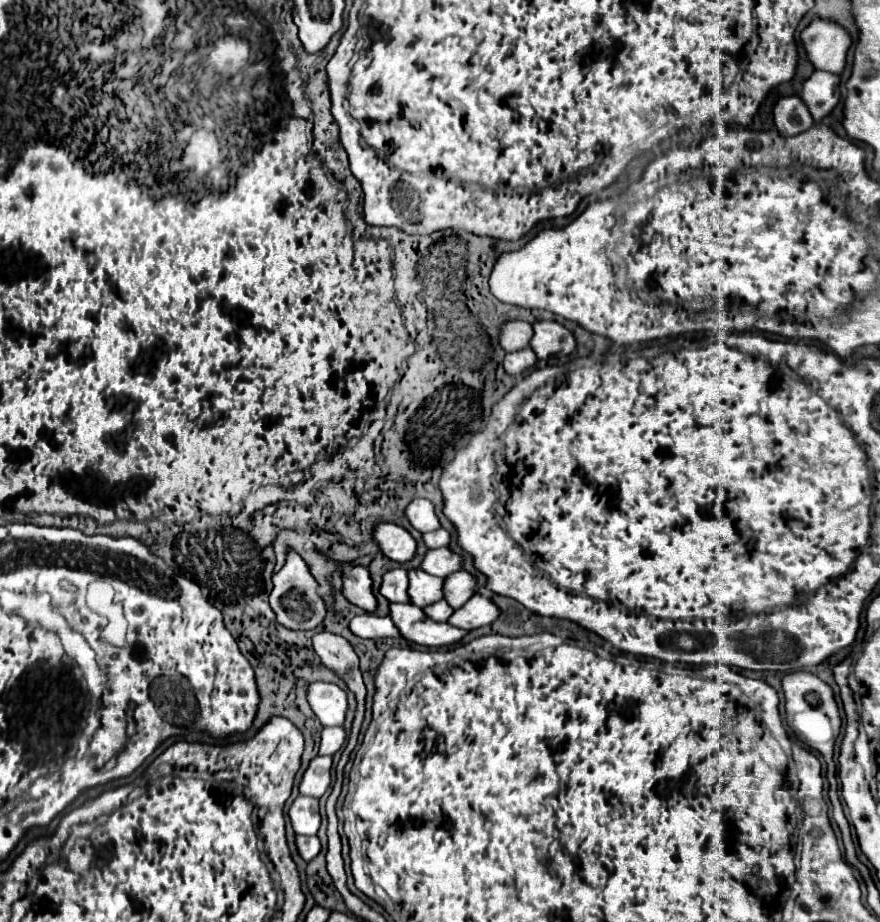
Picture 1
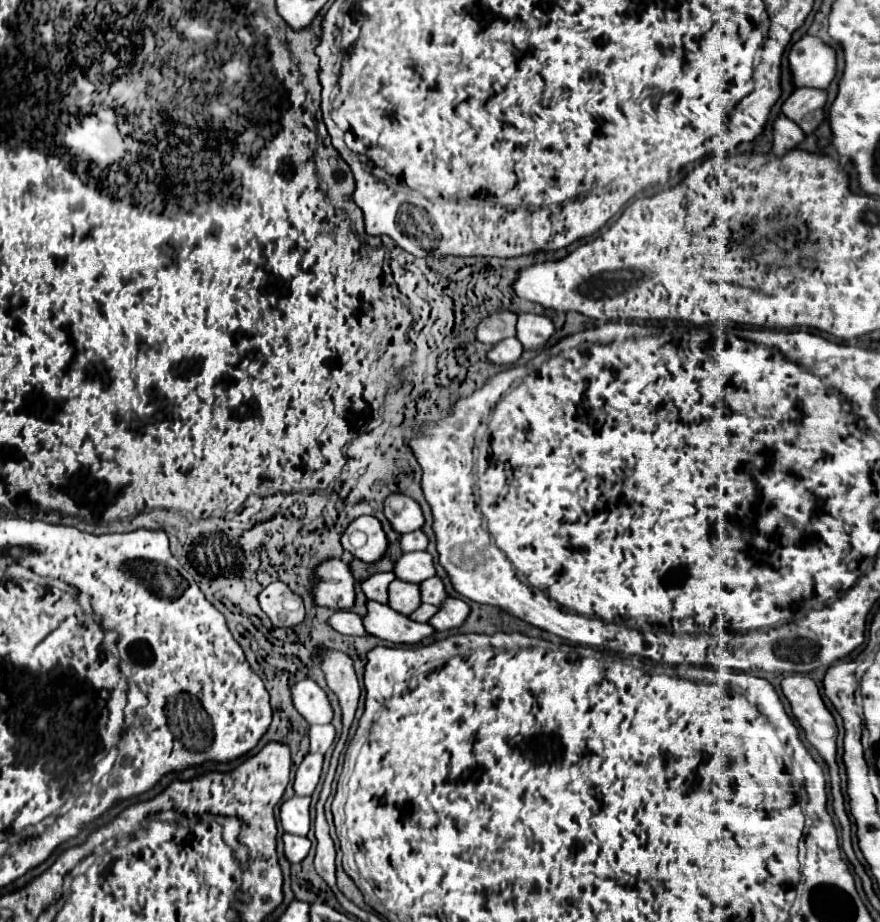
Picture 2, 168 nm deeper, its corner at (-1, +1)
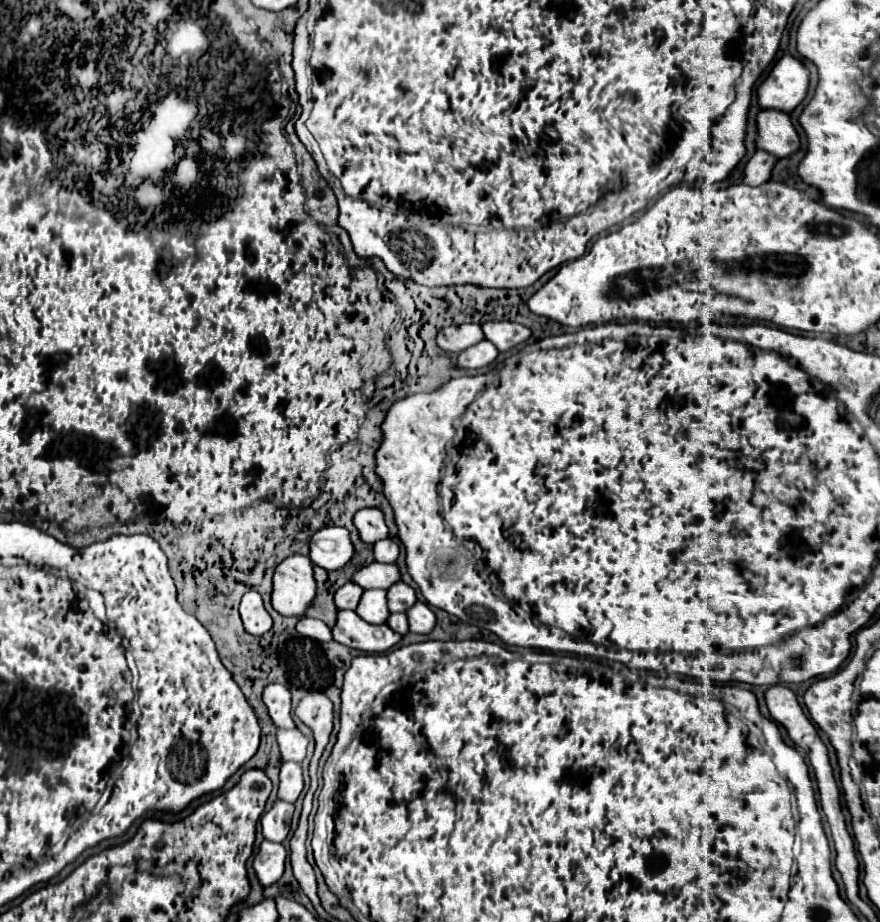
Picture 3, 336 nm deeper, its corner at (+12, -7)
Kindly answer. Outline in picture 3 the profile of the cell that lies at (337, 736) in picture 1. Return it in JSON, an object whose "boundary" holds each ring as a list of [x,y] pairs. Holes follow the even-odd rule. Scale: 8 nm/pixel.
{"boundary":[[[278,729],[276,741],[278,741],[278,747],[280,747],[282,761],[302,763],[302,759],[306,757],[308,739],[298,729]]]}

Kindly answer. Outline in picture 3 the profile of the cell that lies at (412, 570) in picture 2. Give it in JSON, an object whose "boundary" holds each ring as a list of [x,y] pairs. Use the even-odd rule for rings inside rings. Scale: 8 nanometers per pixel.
{"boundary":[[[370,563],[366,567],[356,569],[356,573],[352,575],[350,581],[360,585],[362,589],[388,589],[392,583],[400,581],[400,573],[394,563],[390,563],[390,565]]]}

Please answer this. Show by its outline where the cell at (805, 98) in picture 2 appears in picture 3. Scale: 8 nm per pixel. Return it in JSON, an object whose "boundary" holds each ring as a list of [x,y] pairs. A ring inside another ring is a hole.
{"boundary":[[[760,111],[756,117],[756,147],[774,155],[776,159],[784,159],[792,155],[800,147],[800,139],[796,129],[790,123],[790,115],[782,111]]]}

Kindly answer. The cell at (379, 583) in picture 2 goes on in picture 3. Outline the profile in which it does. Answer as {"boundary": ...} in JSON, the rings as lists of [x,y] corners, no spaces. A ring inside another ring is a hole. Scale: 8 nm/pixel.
{"boundary":[[[346,583],[334,593],[334,603],[338,609],[356,609],[360,595],[362,595],[362,587],[356,587],[354,583]]]}

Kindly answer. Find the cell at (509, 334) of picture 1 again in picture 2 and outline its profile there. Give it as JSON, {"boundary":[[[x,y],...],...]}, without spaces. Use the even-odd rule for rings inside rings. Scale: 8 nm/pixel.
{"boundary":[[[501,311],[501,313],[491,313],[485,317],[479,327],[477,327],[477,339],[481,343],[499,343],[503,339],[515,337],[515,323],[517,315],[511,311]]]}

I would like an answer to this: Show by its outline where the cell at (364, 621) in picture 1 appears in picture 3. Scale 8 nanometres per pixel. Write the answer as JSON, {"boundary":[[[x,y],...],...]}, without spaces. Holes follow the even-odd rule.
{"boundary":[[[300,617],[296,623],[296,631],[302,637],[310,637],[316,641],[330,641],[332,631],[320,621],[320,619],[310,619],[310,617]]]}

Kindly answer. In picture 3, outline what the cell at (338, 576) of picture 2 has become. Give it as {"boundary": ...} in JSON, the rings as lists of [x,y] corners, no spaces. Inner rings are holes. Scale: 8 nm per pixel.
{"boundary":[[[290,555],[276,565],[270,603],[280,615],[302,615],[314,595],[316,583],[312,577],[312,563],[306,555]]]}

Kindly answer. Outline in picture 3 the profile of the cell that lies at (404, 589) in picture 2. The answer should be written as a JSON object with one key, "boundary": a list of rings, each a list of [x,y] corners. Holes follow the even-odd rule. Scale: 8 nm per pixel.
{"boundary":[[[368,589],[362,593],[360,603],[356,607],[356,613],[366,621],[380,625],[388,619],[388,607],[386,607],[386,591],[382,589]]]}

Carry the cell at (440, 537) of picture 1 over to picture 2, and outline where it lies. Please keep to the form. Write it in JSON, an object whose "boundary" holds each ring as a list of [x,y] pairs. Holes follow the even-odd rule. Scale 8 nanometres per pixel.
{"boundary":[[[411,531],[401,537],[401,549],[405,553],[423,551],[423,549],[427,549],[427,545],[429,545],[429,537],[423,531]]]}

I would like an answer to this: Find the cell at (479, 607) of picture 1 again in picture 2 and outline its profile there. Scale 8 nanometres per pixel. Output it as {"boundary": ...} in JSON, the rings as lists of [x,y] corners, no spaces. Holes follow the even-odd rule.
{"boundary":[[[447,599],[443,607],[437,611],[435,619],[429,619],[429,623],[437,631],[449,631],[461,627],[469,617],[469,605],[463,599]]]}

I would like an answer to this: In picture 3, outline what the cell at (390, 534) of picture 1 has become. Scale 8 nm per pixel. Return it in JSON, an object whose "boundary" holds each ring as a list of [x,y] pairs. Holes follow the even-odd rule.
{"boundary":[[[322,527],[310,539],[310,561],[322,569],[340,569],[354,555],[350,535],[344,527]]]}

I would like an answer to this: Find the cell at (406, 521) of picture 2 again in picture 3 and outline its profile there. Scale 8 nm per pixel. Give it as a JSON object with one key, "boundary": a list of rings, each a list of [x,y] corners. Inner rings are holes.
{"boundary":[[[360,509],[354,517],[352,517],[354,527],[358,529],[358,535],[364,543],[376,543],[380,539],[388,537],[388,527],[384,523],[384,515],[380,509]]]}

